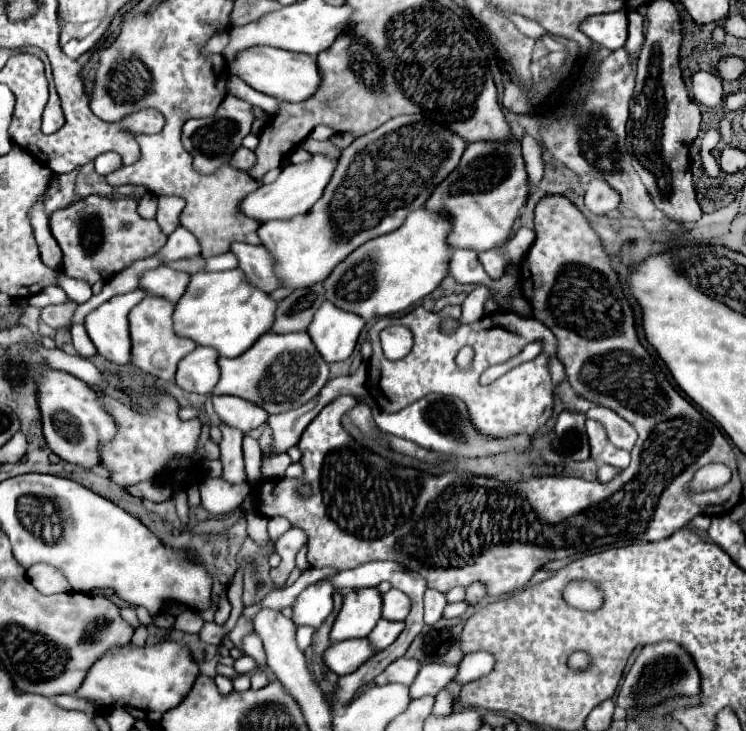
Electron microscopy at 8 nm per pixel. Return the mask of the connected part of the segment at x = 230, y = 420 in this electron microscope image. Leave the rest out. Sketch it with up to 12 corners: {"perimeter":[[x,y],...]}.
{"perimeter":[[230,395],[212,397],[220,423],[248,433],[268,419],[262,407]]}

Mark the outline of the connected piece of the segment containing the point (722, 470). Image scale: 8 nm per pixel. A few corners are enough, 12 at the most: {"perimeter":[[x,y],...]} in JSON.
{"perimeter":[[722,463],[700,467],[692,477],[692,491],[712,491],[730,479]]}

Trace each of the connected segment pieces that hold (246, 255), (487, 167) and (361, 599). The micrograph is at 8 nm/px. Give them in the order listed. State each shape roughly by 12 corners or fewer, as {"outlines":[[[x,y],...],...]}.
{"outlines":[[[232,243],[246,281],[270,293],[280,287],[262,245]],[[472,143],[426,211],[488,251],[528,199],[520,143]],[[352,589],[330,631],[332,641],[360,639],[380,619],[378,589]]]}

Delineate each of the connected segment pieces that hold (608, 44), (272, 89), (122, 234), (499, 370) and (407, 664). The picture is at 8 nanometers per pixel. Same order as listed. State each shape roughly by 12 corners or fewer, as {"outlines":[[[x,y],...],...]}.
{"outlines":[[[626,11],[592,15],[580,29],[616,51],[628,37]],[[254,45],[228,59],[252,89],[292,103],[320,85],[314,57]],[[134,197],[50,215],[64,273],[90,285],[168,239]],[[518,357],[482,373],[482,385],[496,381],[518,365]],[[400,657],[376,679],[376,685],[410,685],[420,671],[416,659]]]}

